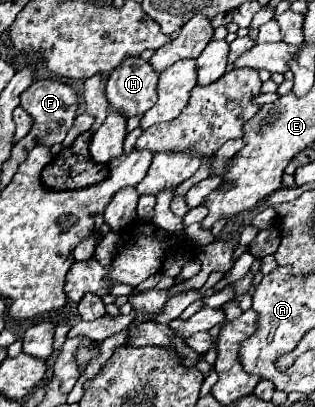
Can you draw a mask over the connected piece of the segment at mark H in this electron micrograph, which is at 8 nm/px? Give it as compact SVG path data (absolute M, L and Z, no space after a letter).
M126 57L110 75L108 75L108 85L106 85L106 97L110 101L112 109L118 109L126 117L134 115L144 115L158 99L156 95L156 85L158 85L158 73L152 69L148 61L142 57Z

